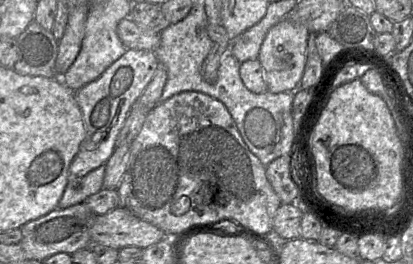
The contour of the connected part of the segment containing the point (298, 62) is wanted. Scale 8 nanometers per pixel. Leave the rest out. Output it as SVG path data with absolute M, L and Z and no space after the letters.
M284 18L268 31L257 57L264 73L267 91L281 93L296 89L306 65L309 34L306 26L288 18Z

